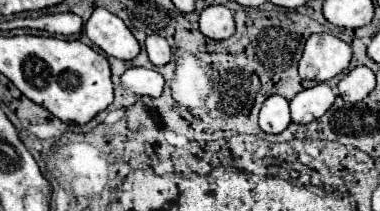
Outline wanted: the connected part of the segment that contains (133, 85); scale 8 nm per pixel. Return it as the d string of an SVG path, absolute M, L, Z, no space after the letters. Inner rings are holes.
M129 68L121 76L123 88L137 96L151 96L157 98L163 92L163 76L153 68Z

